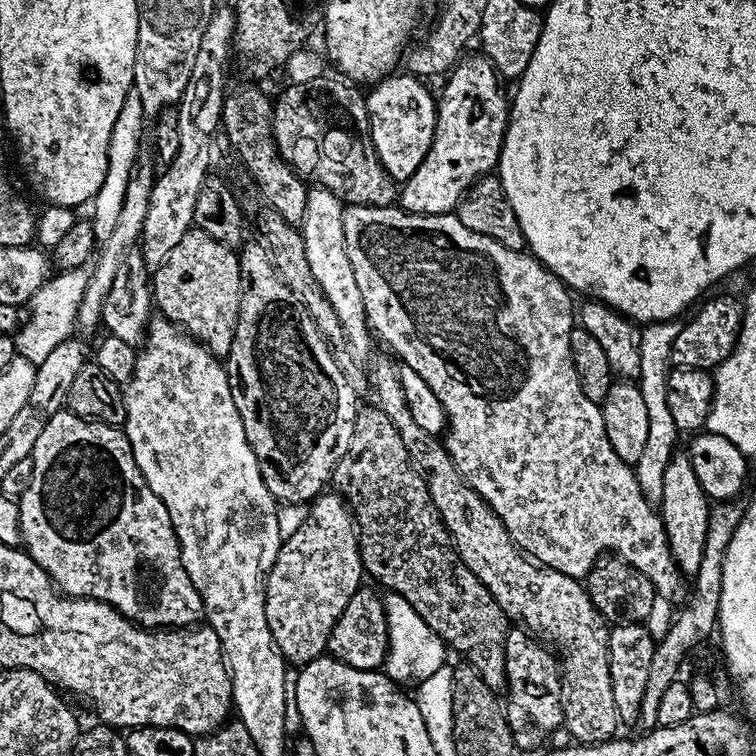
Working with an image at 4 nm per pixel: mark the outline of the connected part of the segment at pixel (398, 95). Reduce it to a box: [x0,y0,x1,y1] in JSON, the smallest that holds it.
[367,74,438,182]

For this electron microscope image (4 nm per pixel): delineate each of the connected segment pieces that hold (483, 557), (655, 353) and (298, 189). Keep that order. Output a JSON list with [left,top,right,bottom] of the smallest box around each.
[[372,356,619,744],[634,320,678,502],[223,88,309,225]]

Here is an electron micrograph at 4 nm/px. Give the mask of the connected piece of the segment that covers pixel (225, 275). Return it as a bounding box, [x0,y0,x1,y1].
[150,226,240,358]

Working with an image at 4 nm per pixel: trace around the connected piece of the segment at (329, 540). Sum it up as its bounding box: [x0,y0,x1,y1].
[264,494,365,666]

